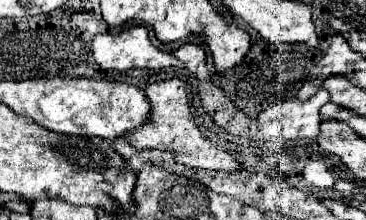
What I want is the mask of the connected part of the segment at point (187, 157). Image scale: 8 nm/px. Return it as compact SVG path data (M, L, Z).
M167 79L167 81L157 81L147 85L145 97L151 105L151 113L147 117L147 123L133 129L131 133L125 133L129 143L143 151L143 149L159 149L159 151L169 151L177 163L187 165L187 167L197 167L197 169L217 169L217 171L235 171L241 165L237 163L235 157L231 157L227 151L221 151L213 141L205 139L199 131L199 127L193 121L191 115L191 105L187 101L185 93L185 83L181 79Z

